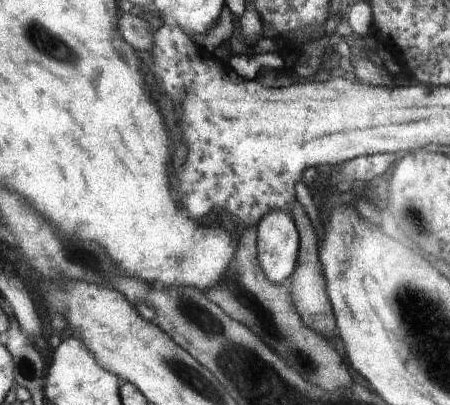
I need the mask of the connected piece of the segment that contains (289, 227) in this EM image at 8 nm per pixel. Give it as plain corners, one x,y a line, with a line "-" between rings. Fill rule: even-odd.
272,210
257,225
258,262
274,284
284,284
293,274
298,250
298,232
286,210

